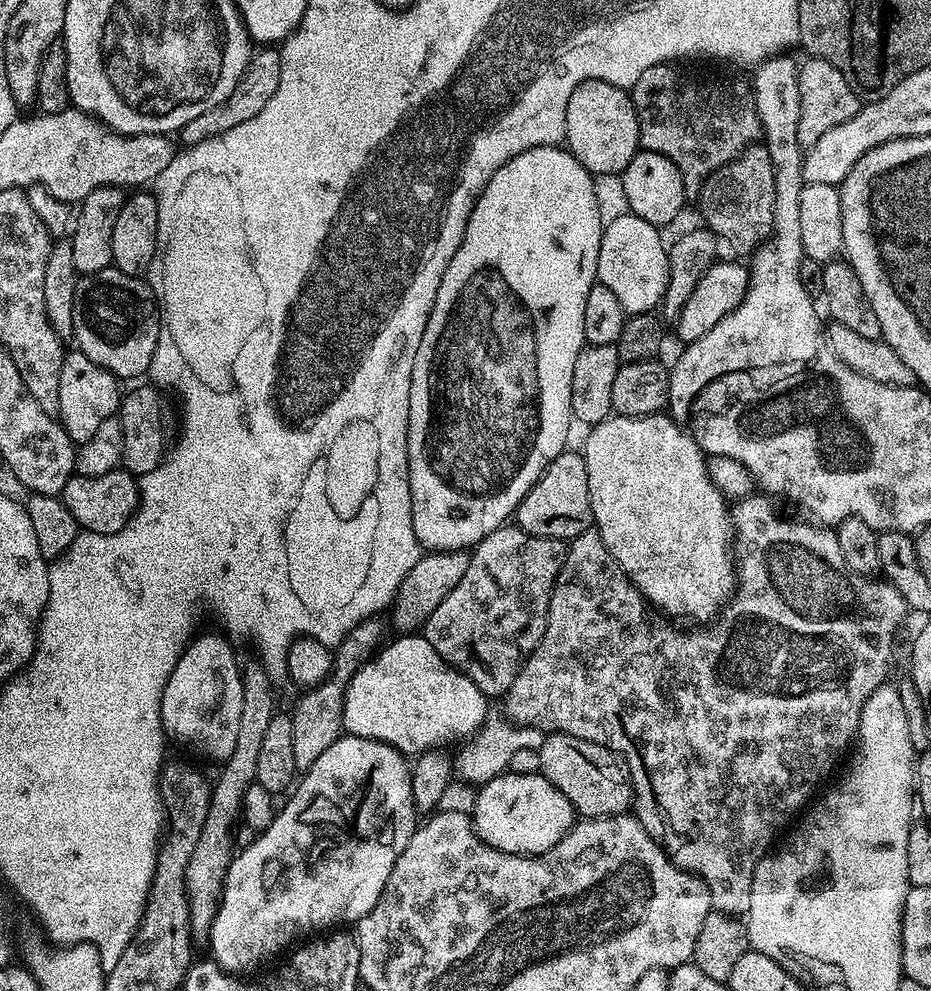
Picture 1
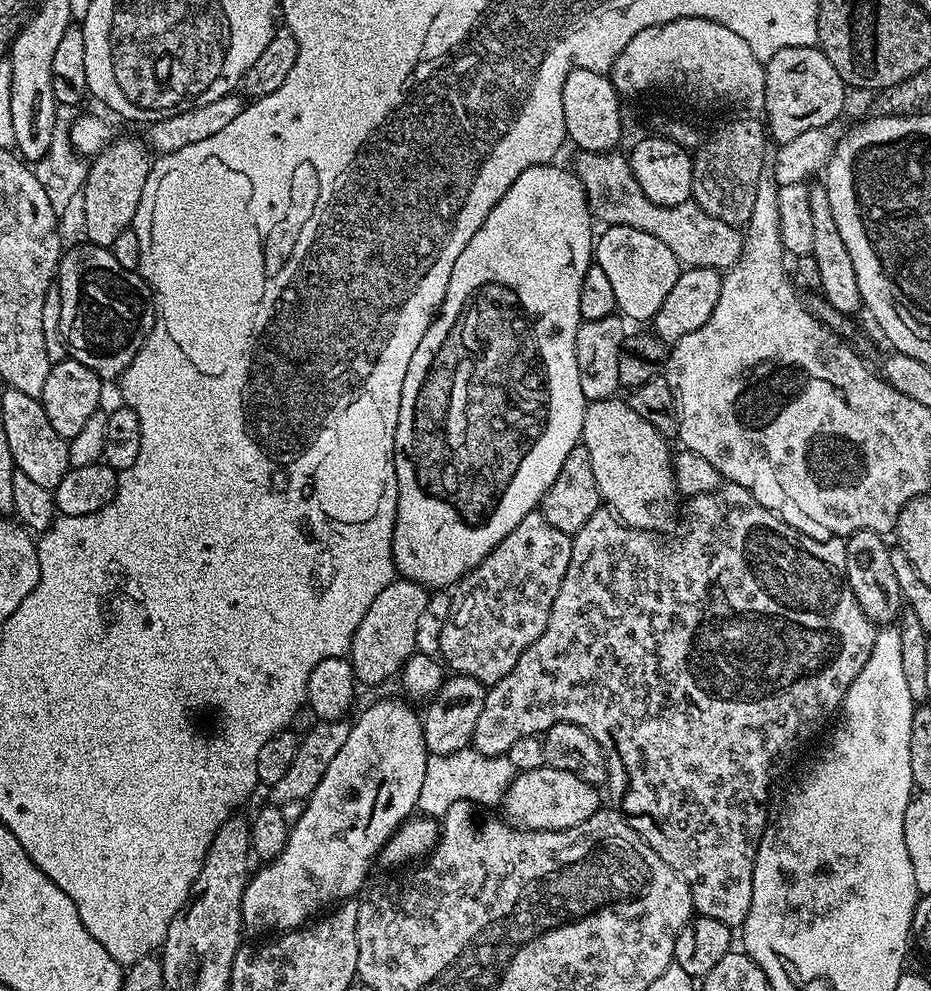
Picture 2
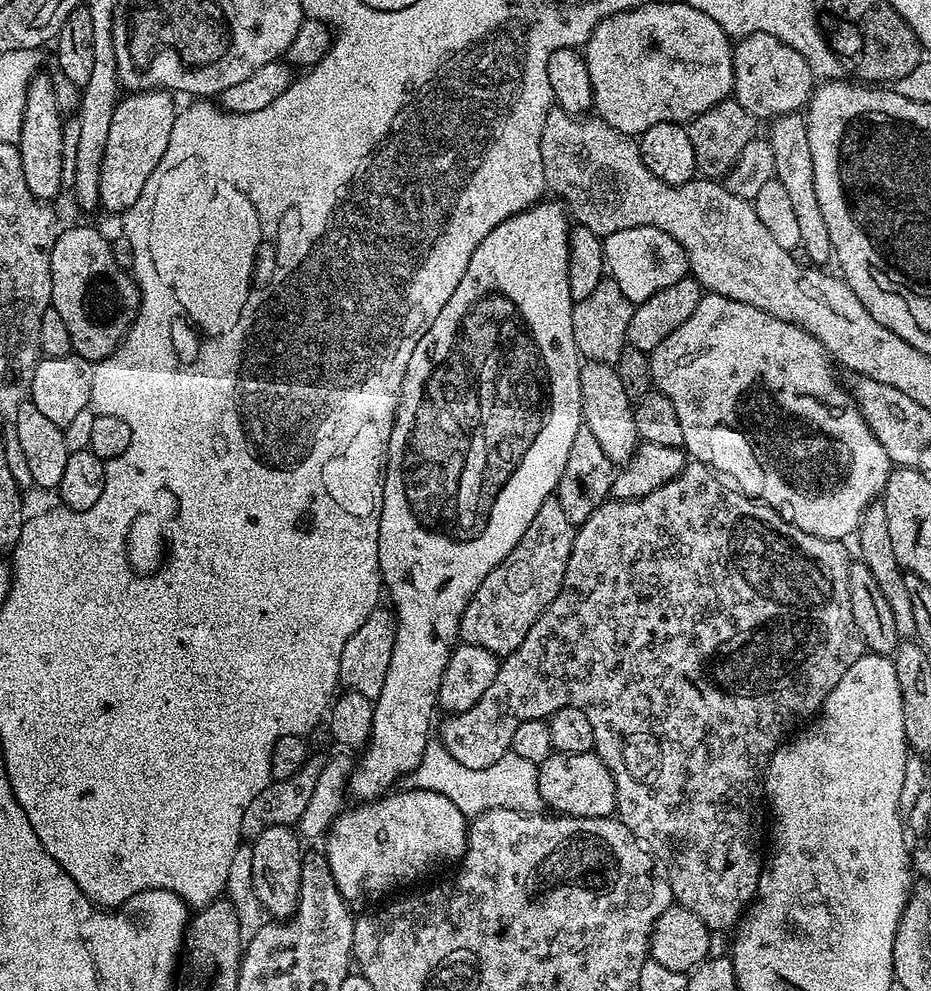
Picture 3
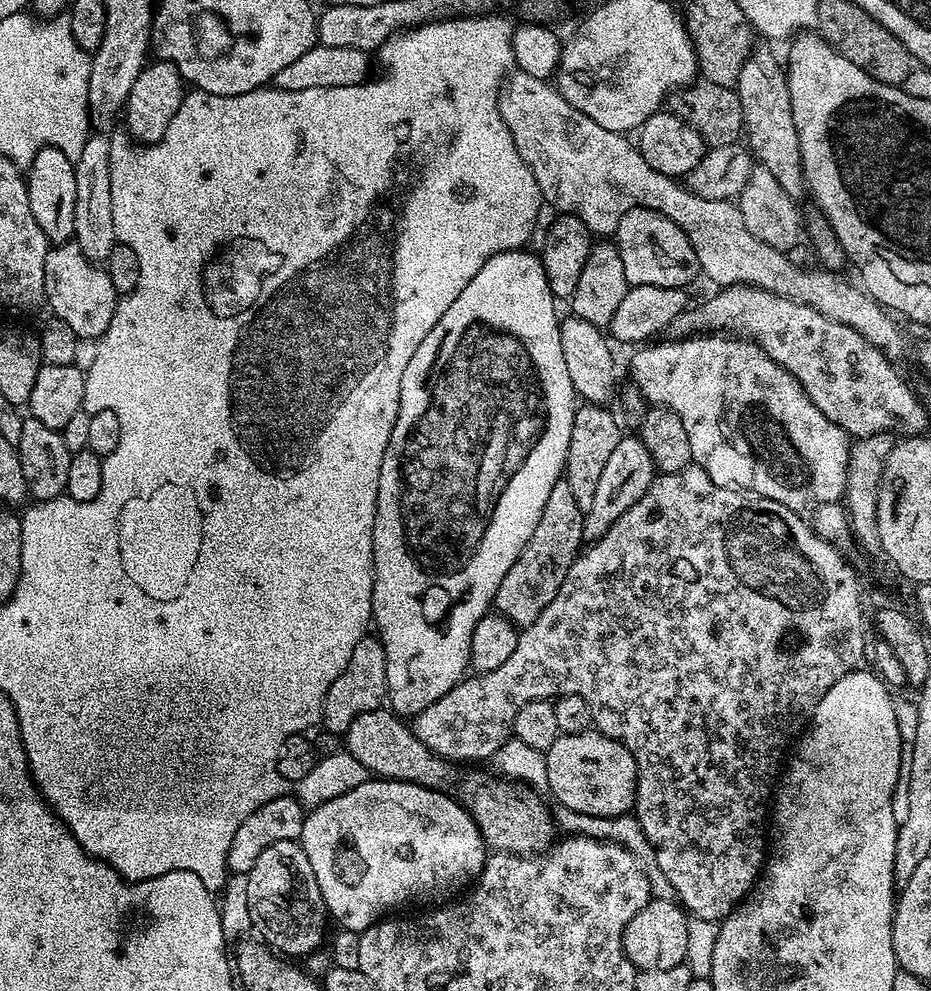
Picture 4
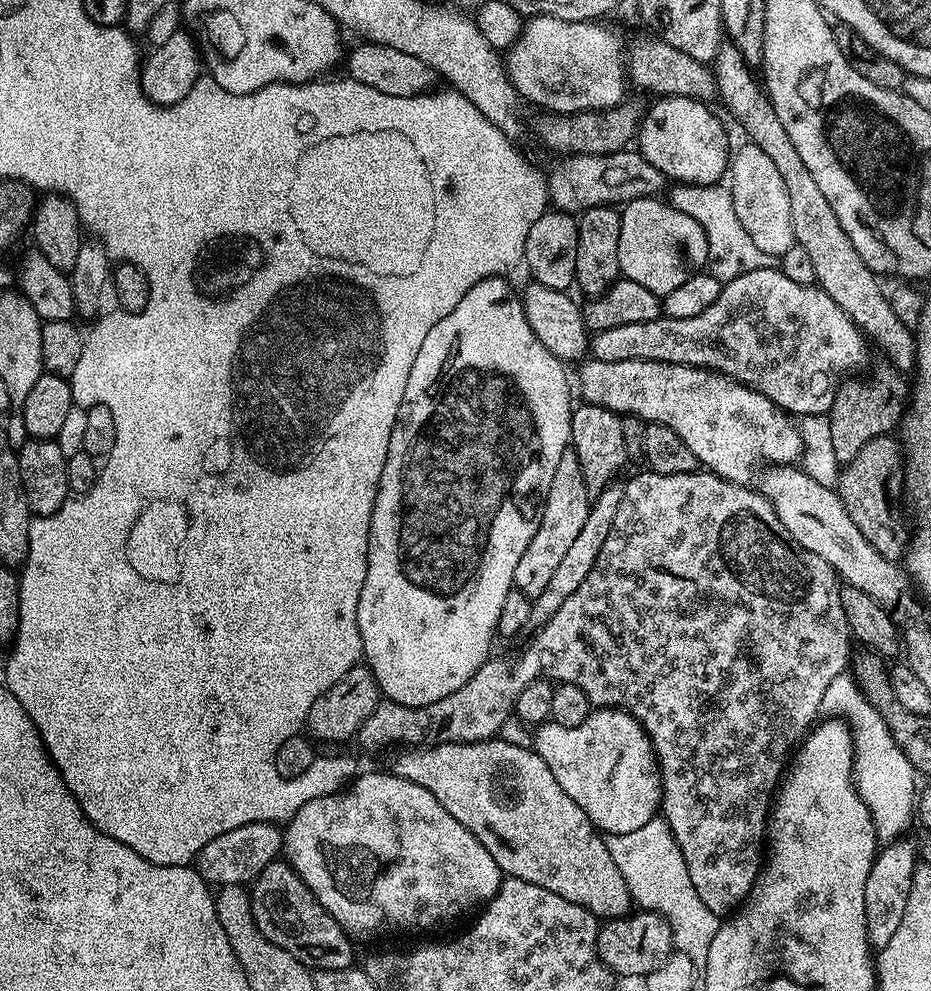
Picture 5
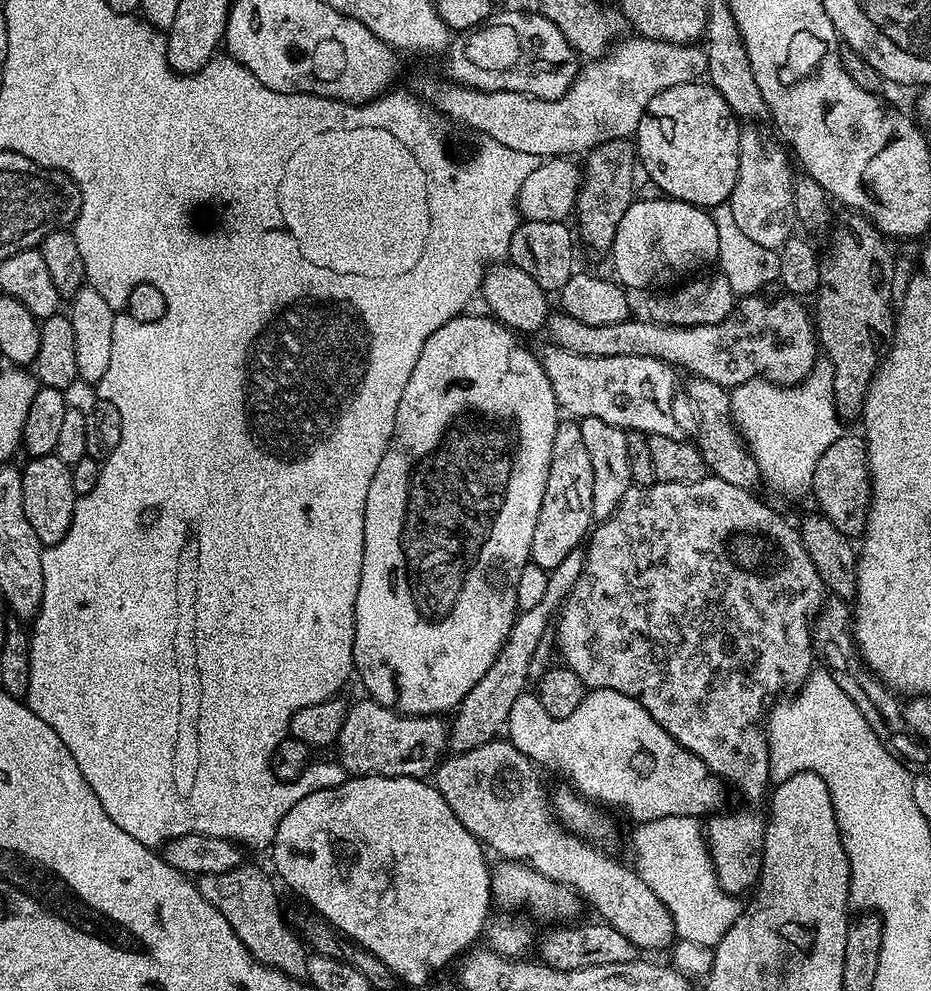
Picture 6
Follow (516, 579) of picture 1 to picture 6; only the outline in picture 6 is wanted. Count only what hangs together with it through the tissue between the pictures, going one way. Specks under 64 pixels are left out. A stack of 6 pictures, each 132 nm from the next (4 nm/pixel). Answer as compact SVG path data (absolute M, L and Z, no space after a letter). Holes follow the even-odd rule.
M572 418L561 419L560 425L554 430L554 450L550 450L550 474L546 478L546 494L542 494L542 506L538 510L538 523L534 525L534 542L530 542L530 560L531 563L537 564L539 568L543 568L549 573L554 570L554 566L559 566L566 559L566 554L570 554L570 550L581 547L585 543L586 537L589 535L590 529L593 527L592 518L592 499L594 495L594 470L590 466L590 450L586 450L586 445L582 439L582 430L579 423Z

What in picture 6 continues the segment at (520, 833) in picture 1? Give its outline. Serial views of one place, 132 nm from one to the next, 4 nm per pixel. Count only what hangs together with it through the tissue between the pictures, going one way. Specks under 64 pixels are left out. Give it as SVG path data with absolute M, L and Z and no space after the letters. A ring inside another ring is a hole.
M594 688L585 691L582 703L574 710L574 714L561 720L550 718L540 697L526 690L510 709L506 738L514 747L522 750L522 754L529 756L533 764L561 772L568 779L565 781L585 800L597 805L605 804L608 808L624 808L632 822L645 824L671 816L707 818L725 807L725 781L715 776L700 758L690 754L690 750L670 738L670 734L666 734L666 730L662 730L662 726L650 718L650 714L637 700L626 694L618 694L618 690Z

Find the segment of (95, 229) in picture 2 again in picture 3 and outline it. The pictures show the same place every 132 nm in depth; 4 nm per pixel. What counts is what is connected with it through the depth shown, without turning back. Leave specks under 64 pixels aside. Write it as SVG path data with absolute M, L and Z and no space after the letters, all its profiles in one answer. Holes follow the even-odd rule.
M153 90L128 92L117 103L114 118L110 118L110 134L106 134L100 163L98 194L103 211L123 214L138 202L138 194L142 194L142 186L146 186L150 174L154 174L154 166L162 162L162 154L166 154L170 142L170 130L174 130L178 104L172 100L175 100L173 93Z

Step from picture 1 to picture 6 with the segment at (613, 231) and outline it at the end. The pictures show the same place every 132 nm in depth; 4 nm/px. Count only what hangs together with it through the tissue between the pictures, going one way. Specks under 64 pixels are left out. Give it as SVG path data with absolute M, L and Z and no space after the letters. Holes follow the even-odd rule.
M663 198L658 201L633 199L632 203L628 205L626 214L622 217L622 222L618 222L618 234L614 234L614 242L610 249L612 268L616 271L615 279L628 290L652 287L655 289L657 286L671 285L689 274L696 274L707 269L704 267L717 259L718 242L718 231L711 211L671 198Z

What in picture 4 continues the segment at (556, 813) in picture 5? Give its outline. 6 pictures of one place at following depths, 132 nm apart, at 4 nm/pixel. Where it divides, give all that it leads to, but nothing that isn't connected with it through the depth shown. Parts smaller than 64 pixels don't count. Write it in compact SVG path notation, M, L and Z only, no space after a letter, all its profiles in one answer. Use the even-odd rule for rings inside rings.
M381 706L366 714L358 714L358 718L350 722L346 739L346 751L358 758L358 762L362 762L362 766L366 766L373 777L421 784L423 788L437 790L445 787L444 779L448 776L449 761L441 760L429 748L422 746L411 727L387 707ZM468 772L458 793L460 803L471 814L485 845L492 852L512 852L516 856L547 852L557 839L558 829L550 808L548 812L547 806L540 801L543 800L541 793L533 792L519 782L492 776L484 772Z

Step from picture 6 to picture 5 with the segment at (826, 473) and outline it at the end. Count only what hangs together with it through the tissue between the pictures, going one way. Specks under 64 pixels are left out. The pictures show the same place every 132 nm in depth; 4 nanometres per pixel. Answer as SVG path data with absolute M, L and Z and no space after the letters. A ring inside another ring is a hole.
M892 434L879 436L866 442L866 446L858 450L858 458L841 467L838 477L840 501L846 506L846 514L850 514L854 526L862 530L862 538L866 538L866 542L870 542L870 546L887 560L899 561L910 540L909 529L904 529L904 520L900 517L900 492L905 491L905 463L901 441Z

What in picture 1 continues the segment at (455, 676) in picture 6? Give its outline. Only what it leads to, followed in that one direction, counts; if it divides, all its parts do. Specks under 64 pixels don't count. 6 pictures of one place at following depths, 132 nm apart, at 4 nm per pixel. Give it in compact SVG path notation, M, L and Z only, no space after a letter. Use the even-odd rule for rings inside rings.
M563 147L555 148L531 148L522 154L518 154L514 158L510 158L510 162L506 162L495 172L490 178L488 185L482 190L482 194L476 197L476 204L472 208L470 218L466 222L466 230L462 234L462 242L458 246L458 250L454 254L454 258L450 258L450 266L446 266L446 274L442 274L442 282L438 282L438 294L434 298L434 306L430 318L426 322L426 330L422 334L422 342L418 342L418 354L414 354L414 370L412 371L412 381L410 382L410 422L408 423L408 481L410 482L410 502L412 503L412 525L414 526L414 534L418 538L421 549L428 552L459 552L461 550L471 549L489 536L494 530L505 527L504 520L515 513L516 507L522 502L522 498L526 498L526 494L534 486L534 482L538 482L538 478L546 470L546 466L550 466L550 462L554 462L554 458L558 458L558 454L565 451L568 440L568 431L574 425L574 417L572 414L572 403L570 402L570 382L574 378L574 362L578 362L578 354L586 346L584 339L584 331L582 330L582 314L586 310L586 298L590 298L590 290L592 285L597 283L596 267L598 266L598 250L602 242L602 234L604 233L605 221L600 220L600 200L596 197L596 184L591 172L587 172L572 157L571 152ZM341 735L340 739L334 742L334 746L328 747L318 757L318 762L314 762L314 766L310 766L307 772L299 777L298 783L291 789L286 808L276 814L272 825L266 831L259 833L253 844L246 845L241 852L239 849L233 855L224 879L224 893L220 899L220 909L216 911L216 917L212 923L211 959L215 960L225 972L229 972L231 969L241 969L247 964L252 964L252 960L260 960L264 952L272 952L272 948L280 948L280 944L284 944L284 940L292 940L296 932L308 932L308 924L315 930L332 930L337 926L355 925L356 921L370 914L370 910L374 910L374 902L378 902L386 886L386 878L390 878L390 870L394 870L394 862L398 862L398 854L406 850L406 842L410 842L413 832L418 827L416 816L418 816L418 809L412 800L412 768L404 753L394 746L383 744L381 740Z

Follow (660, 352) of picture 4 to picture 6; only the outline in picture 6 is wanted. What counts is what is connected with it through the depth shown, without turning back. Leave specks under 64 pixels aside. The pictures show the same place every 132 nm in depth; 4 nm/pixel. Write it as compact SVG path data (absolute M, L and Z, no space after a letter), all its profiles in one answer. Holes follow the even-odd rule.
M555 346L539 353L546 378L554 386L554 398L569 417L602 418L628 432L646 432L654 436L681 435L674 422L672 403L678 391L677 369L658 358L623 356L622 358L586 358Z

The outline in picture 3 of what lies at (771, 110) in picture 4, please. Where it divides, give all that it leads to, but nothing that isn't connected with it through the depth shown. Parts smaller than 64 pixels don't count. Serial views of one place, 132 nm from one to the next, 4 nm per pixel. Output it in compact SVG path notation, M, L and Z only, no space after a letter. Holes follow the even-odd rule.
M791 112L785 116L777 116L767 128L766 139L774 150L774 179L782 182L786 195L790 198L798 222L800 247L806 250L806 254L810 254L813 265L824 266L828 259L833 259L834 253L830 230L826 230L826 218L822 218L822 206L818 206L818 193L814 191L814 158L810 158L808 121L800 112Z

